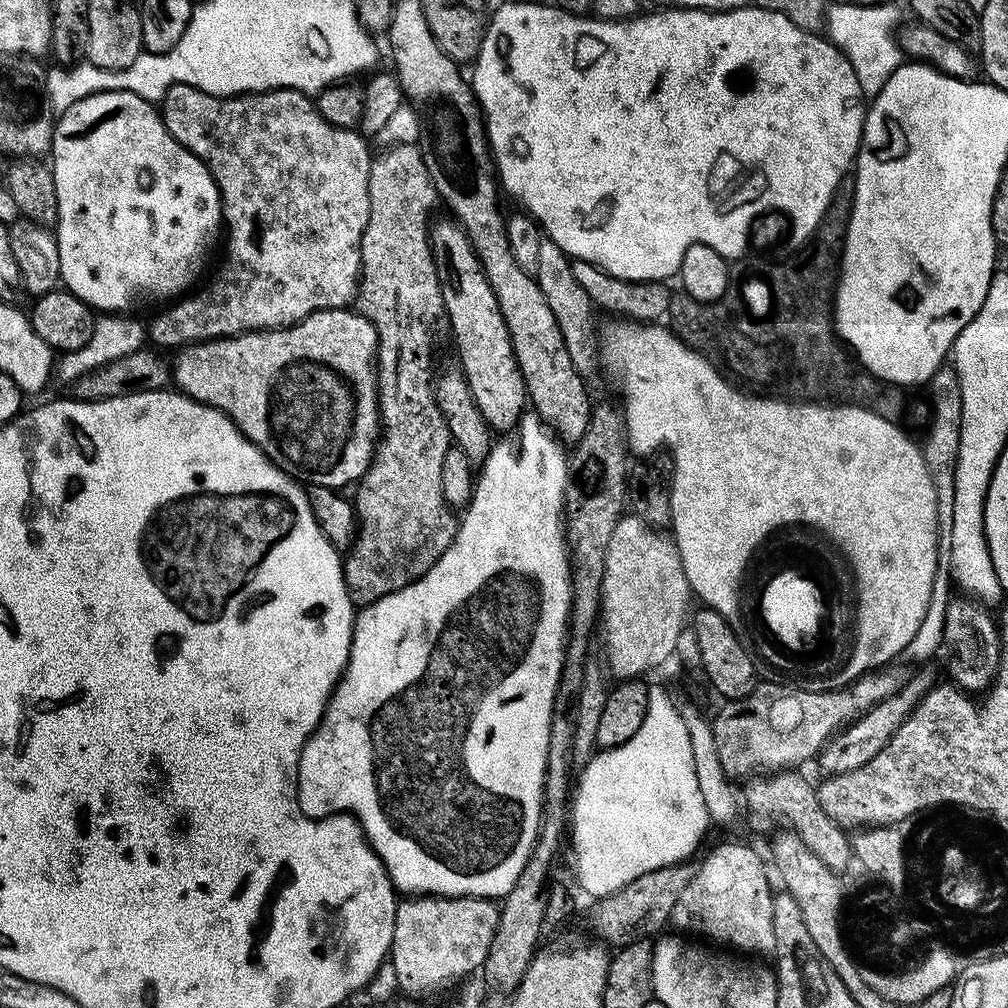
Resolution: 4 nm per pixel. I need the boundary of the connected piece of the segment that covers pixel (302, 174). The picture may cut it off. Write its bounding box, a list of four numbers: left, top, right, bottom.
[146,84,374,350]

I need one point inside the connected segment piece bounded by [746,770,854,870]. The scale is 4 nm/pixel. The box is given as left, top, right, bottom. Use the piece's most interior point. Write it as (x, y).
(797, 797)

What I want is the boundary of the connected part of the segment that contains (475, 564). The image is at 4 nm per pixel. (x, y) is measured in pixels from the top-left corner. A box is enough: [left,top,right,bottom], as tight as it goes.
[296,414,572,896]

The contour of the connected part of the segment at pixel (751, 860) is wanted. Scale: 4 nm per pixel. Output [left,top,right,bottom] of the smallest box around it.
[671,844,774,952]

